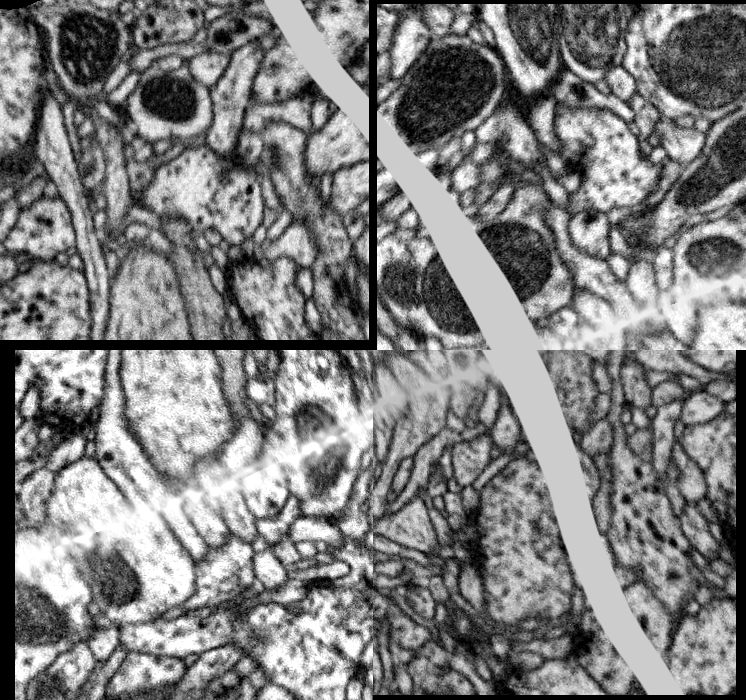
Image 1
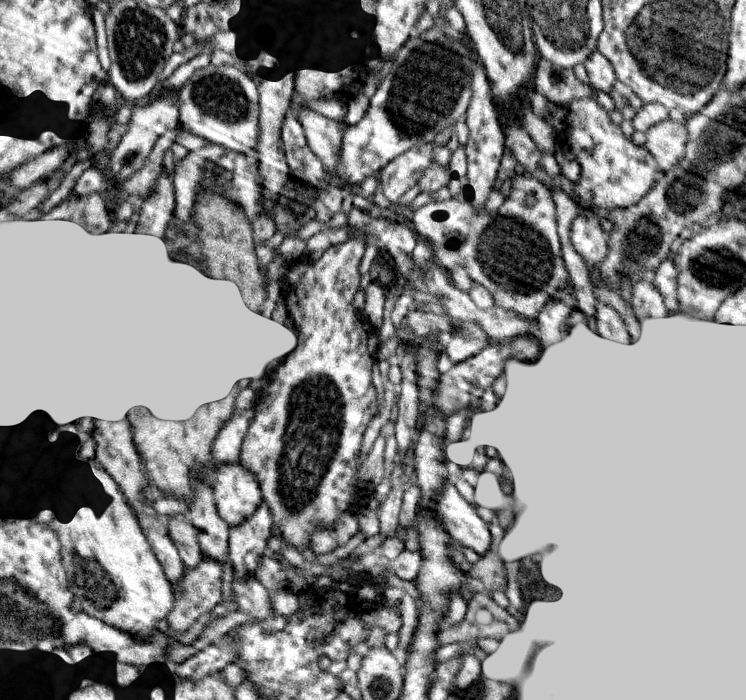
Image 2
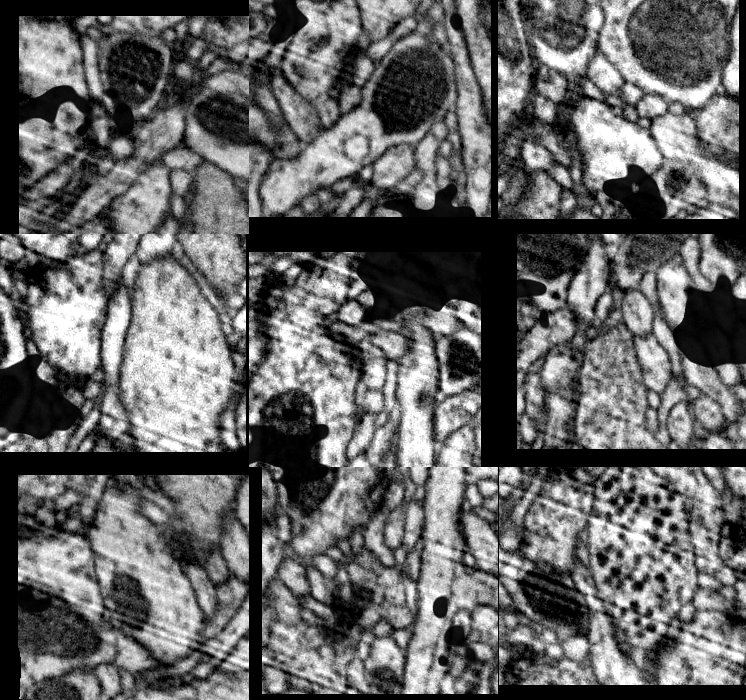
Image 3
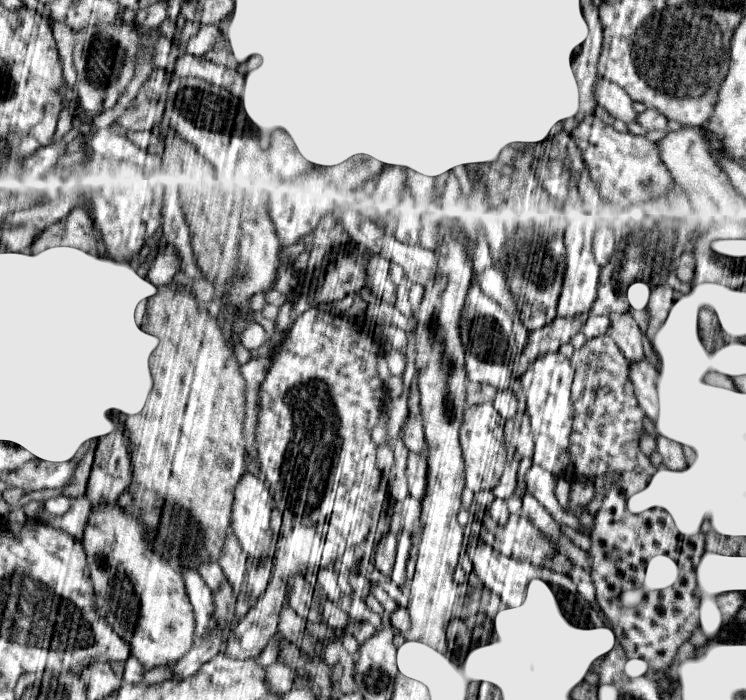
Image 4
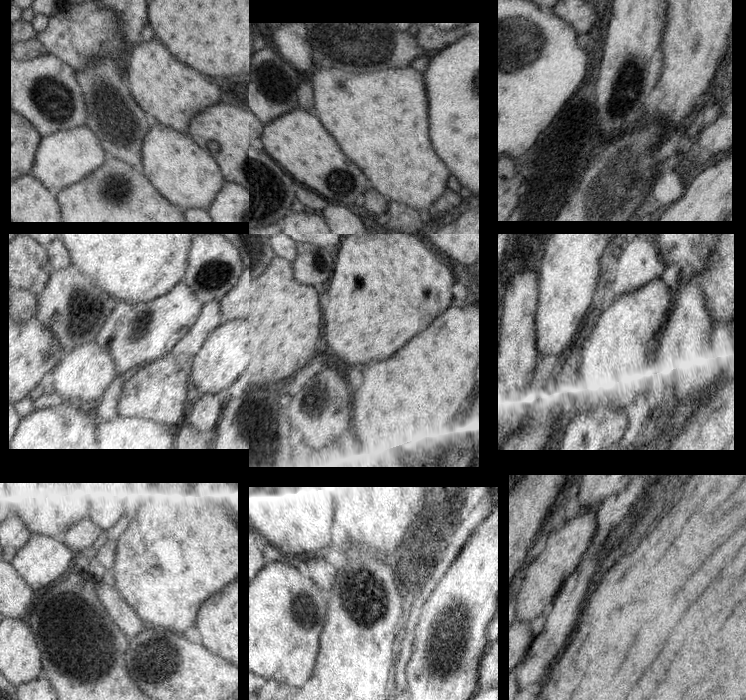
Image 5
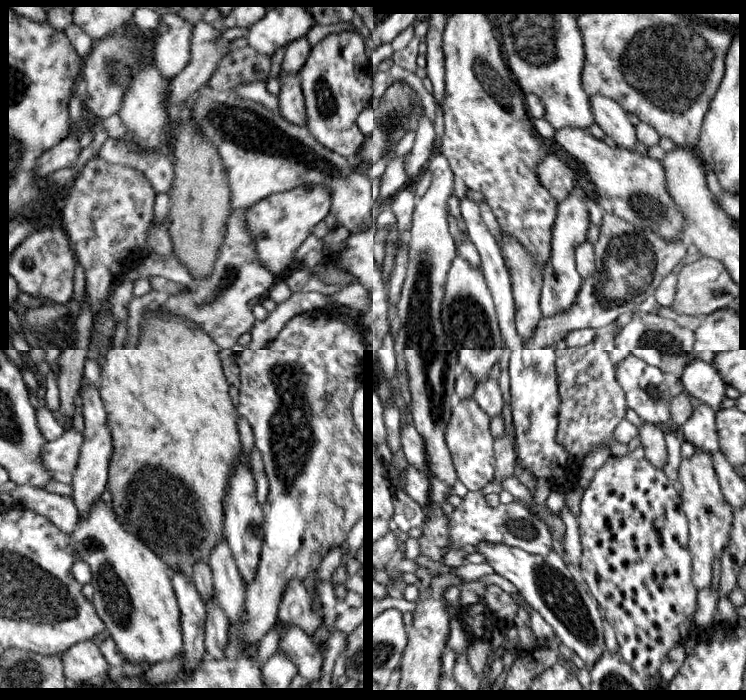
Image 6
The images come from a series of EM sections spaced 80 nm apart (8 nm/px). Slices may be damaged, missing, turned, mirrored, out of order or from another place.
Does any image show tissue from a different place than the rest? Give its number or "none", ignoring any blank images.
5

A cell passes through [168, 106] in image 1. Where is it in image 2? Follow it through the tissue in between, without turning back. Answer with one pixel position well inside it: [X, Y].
[225, 105]

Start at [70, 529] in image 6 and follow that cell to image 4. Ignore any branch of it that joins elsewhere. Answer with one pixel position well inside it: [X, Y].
[74, 522]

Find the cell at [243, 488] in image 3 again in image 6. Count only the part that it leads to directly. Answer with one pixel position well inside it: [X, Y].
[244, 517]

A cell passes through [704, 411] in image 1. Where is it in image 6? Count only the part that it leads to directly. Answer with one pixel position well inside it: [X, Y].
[744, 438]

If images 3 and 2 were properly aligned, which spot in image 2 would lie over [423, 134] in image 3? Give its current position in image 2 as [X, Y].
[431, 139]

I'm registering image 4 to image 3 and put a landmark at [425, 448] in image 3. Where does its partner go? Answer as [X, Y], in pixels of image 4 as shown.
[451, 430]

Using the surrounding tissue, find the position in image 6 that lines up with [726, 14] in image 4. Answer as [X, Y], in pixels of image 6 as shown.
[717, 25]

